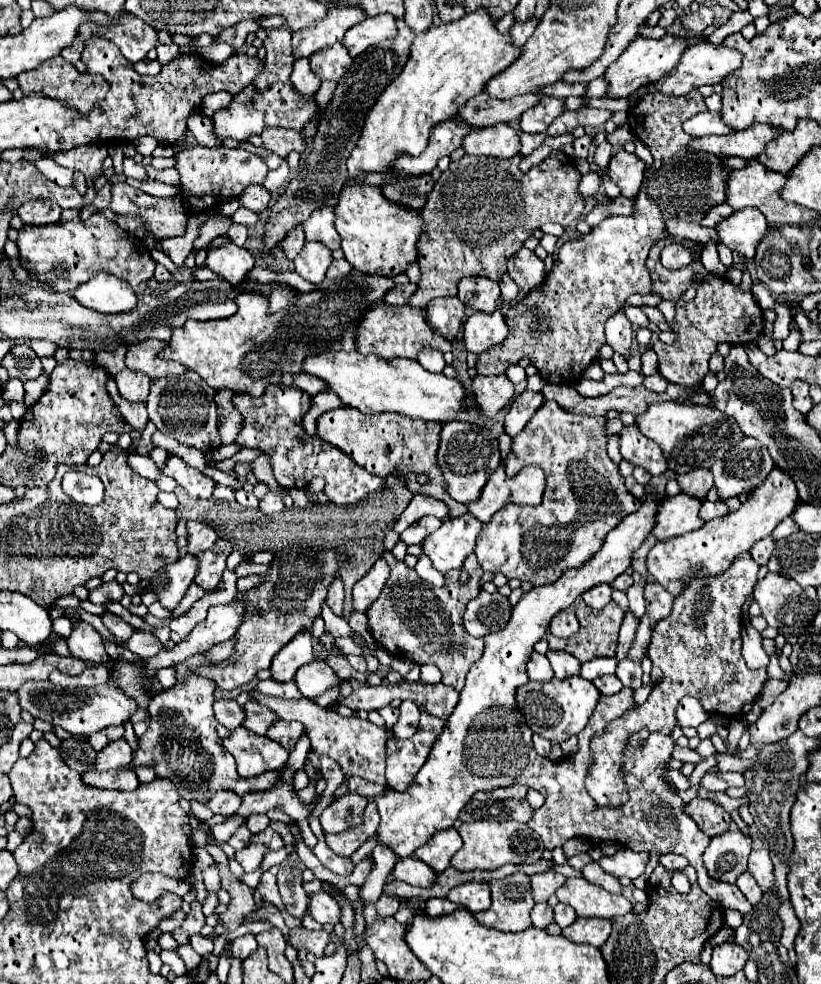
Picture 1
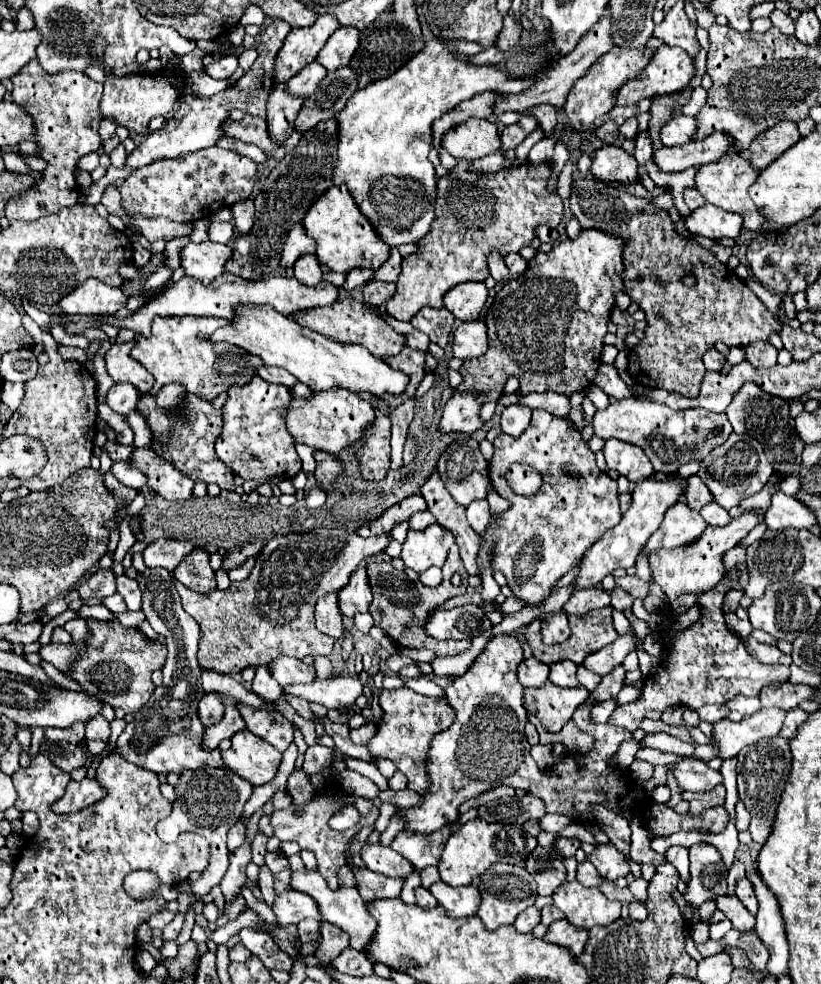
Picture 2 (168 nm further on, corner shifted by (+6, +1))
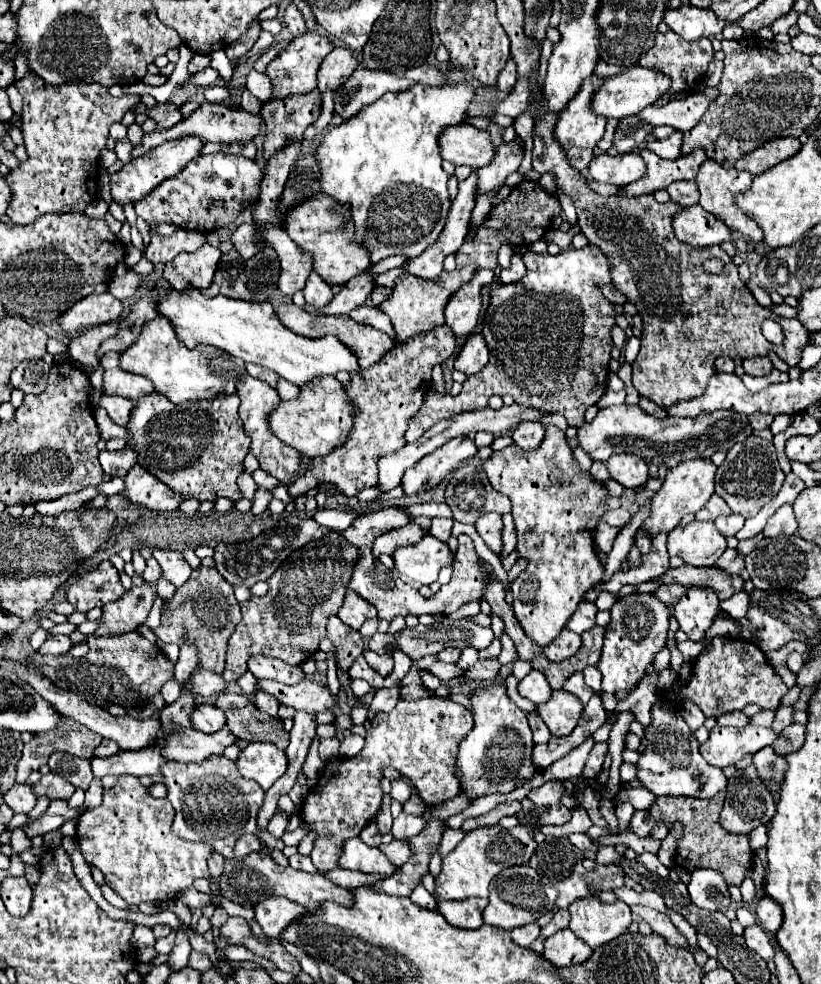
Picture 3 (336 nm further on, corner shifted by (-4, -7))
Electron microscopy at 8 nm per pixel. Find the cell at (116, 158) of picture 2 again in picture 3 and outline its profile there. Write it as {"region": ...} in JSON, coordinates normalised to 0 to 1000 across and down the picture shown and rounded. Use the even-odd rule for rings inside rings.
{"region":[[[152,140],[152,142],[143,142],[140,144],[140,157],[143,157],[143,161],[152,167],[155,163],[160,163],[160,144]]]}

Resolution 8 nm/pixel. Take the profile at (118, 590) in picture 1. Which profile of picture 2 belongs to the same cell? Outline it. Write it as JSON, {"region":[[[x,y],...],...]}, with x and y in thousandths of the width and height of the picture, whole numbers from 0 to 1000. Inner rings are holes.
{"region":[[[133,577],[130,579],[118,579],[113,585],[108,585],[106,589],[101,589],[94,596],[94,602],[101,610],[111,610],[111,608],[125,610],[125,608],[140,604],[140,585]]]}

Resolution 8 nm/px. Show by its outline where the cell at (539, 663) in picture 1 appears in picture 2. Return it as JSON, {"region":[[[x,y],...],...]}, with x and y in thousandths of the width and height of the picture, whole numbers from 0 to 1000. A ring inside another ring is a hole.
{"region":[[[644,669],[644,671],[637,671],[630,679],[630,689],[637,697],[647,697],[647,699],[657,699],[666,693],[666,687],[669,687],[669,677],[661,675],[659,671],[654,669]]]}

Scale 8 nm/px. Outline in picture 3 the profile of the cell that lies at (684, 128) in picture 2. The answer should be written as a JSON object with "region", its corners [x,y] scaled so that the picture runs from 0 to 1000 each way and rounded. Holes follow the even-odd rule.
{"region":[[[822,134],[810,142],[788,142],[786,150],[810,163],[825,163],[829,159],[829,134]]]}

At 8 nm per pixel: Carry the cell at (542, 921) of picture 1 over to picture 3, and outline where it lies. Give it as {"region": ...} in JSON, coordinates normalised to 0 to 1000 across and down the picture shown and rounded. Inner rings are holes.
{"region":[[[649,937],[649,939],[642,939],[642,941],[635,941],[635,943],[627,943],[622,945],[622,955],[630,959],[630,961],[637,961],[637,963],[644,963],[649,955],[654,955],[657,951],[657,941]]]}

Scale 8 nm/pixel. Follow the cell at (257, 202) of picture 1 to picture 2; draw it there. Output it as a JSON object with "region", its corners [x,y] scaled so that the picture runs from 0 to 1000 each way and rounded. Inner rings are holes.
{"region":[[[306,201],[301,203],[291,203],[281,209],[281,215],[284,215],[284,226],[286,230],[291,232],[291,236],[303,236],[306,230],[308,230],[308,222],[311,222],[311,207]]]}

